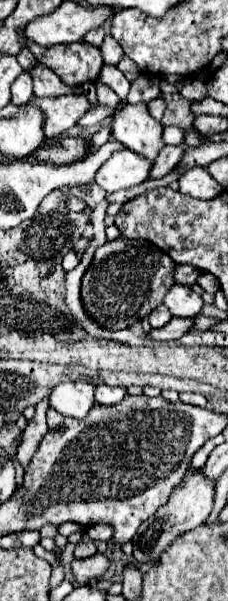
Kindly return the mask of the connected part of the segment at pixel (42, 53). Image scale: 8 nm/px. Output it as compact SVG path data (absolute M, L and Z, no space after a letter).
M83 41L69 43L69 45L61 43L61 45L51 45L51 47L29 43L29 49L41 65L57 73L57 77L69 87L93 83L103 67L101 51Z

